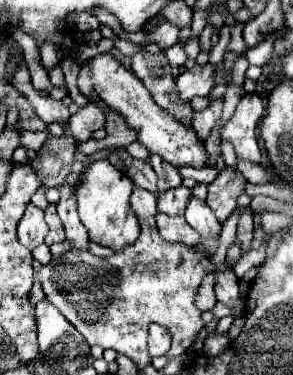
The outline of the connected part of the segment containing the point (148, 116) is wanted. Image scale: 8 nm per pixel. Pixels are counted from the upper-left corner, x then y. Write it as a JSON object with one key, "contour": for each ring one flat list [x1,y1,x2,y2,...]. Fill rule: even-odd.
{"contour":[[110,53,96,55,90,63,92,69,92,83,98,97,114,111,118,111,126,125,138,133,138,143,142,143,150,153,160,155,174,167,202,167,206,161,204,143,196,137,194,129,174,121,168,113,164,113,150,97,144,83,124,65,120,65]]}

